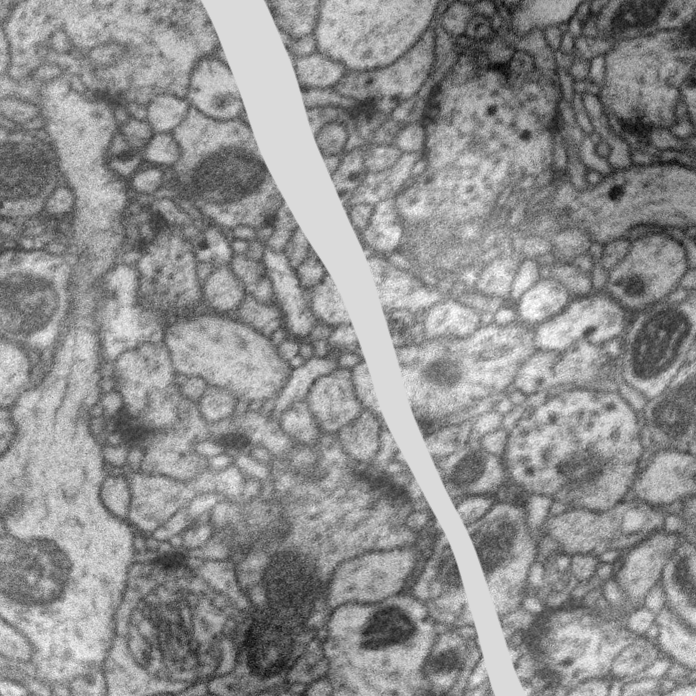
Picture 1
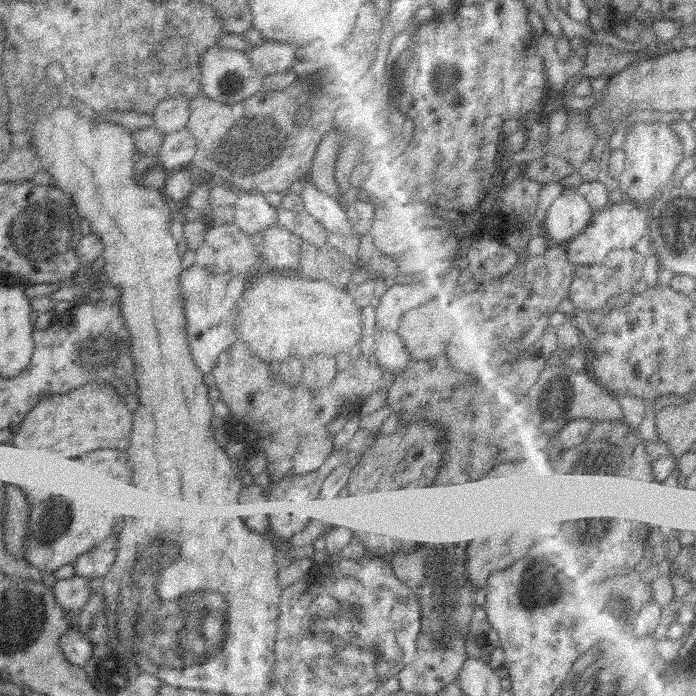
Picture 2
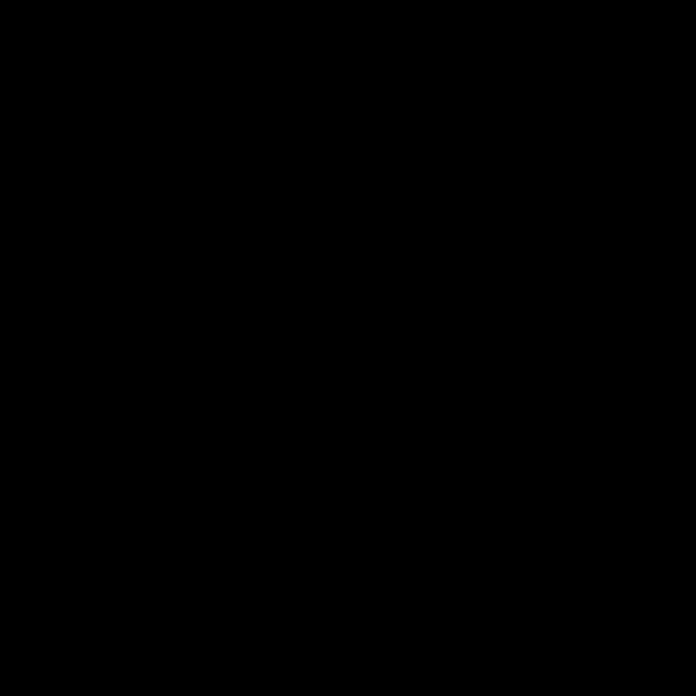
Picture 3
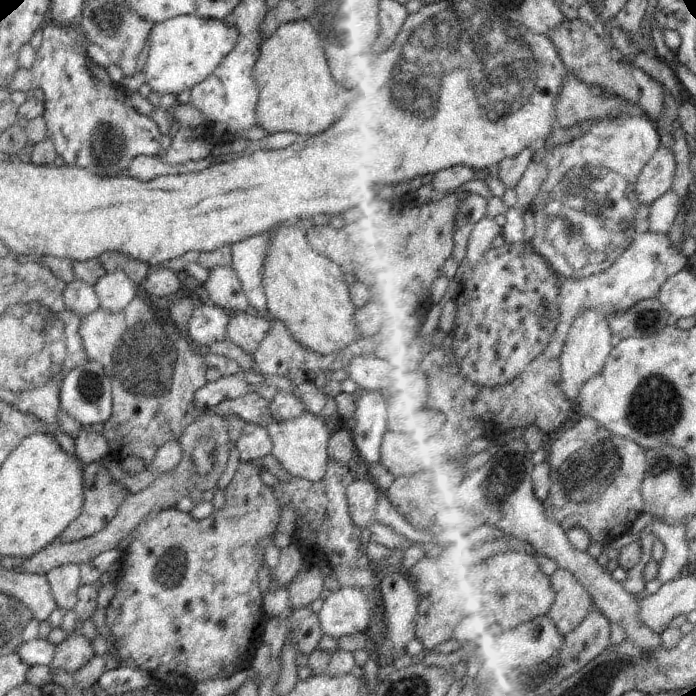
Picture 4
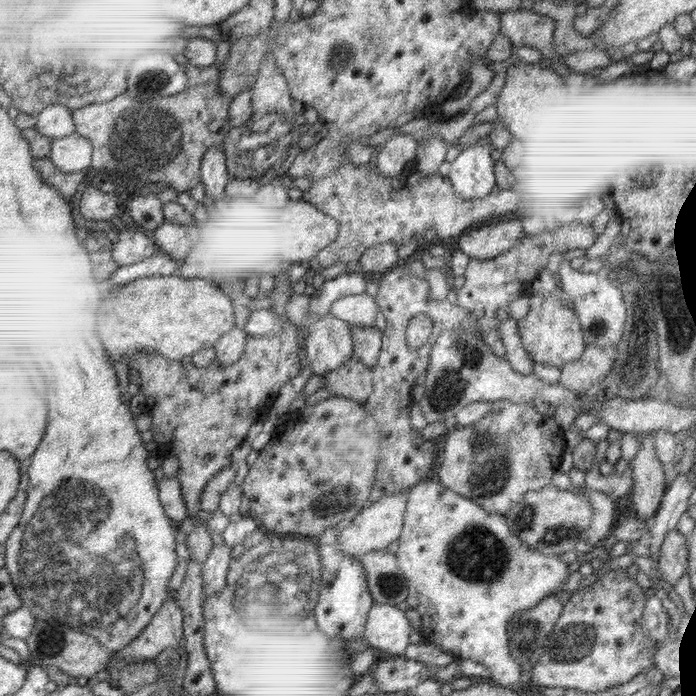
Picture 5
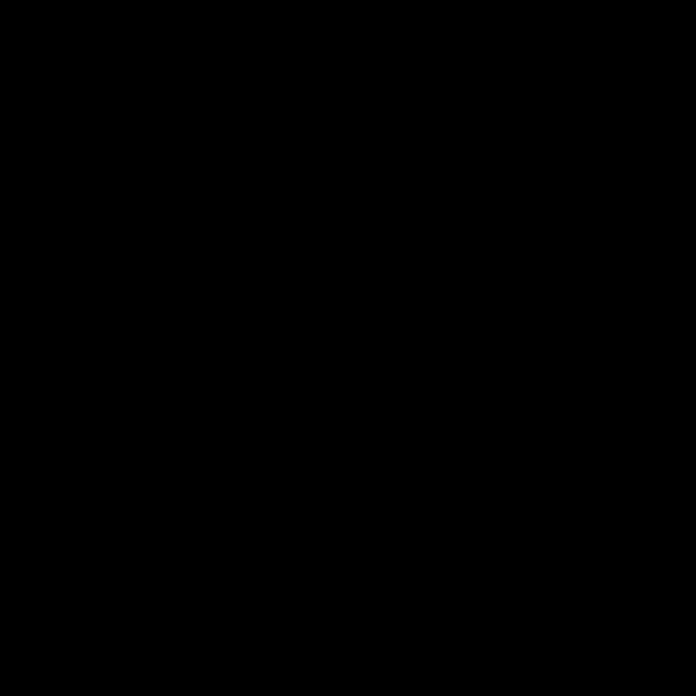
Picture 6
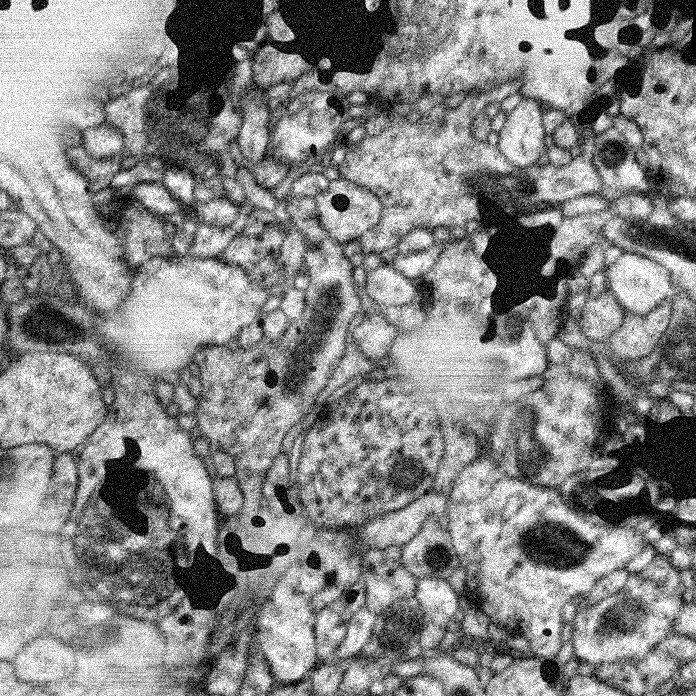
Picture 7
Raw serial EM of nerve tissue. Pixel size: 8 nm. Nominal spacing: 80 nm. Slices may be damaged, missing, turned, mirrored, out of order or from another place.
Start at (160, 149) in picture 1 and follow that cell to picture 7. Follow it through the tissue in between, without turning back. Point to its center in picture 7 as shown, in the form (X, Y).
(103, 142)

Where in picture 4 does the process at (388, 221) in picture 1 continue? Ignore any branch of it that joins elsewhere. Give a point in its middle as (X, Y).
(255, 442)

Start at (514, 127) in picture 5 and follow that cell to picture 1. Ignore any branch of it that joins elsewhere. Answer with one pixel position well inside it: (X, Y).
(655, 262)

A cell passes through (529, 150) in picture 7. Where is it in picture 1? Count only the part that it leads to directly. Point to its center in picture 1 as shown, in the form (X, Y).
(546, 299)

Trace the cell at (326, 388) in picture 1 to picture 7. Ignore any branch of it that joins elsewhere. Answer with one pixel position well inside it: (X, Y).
(374, 335)

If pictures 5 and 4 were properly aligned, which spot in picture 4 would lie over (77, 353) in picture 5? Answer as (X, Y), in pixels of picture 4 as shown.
(286, 188)

